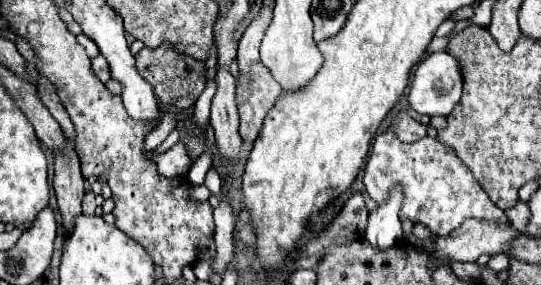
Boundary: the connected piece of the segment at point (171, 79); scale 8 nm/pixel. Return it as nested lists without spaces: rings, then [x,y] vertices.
[[[167,42],[157,46],[155,50],[143,48],[137,54],[137,70],[155,88],[159,102],[165,106],[173,106],[177,110],[193,108],[195,100],[199,98],[199,94],[205,88],[205,70],[207,70],[205,62],[195,60],[195,58],[185,56],[185,54],[177,54]]]

